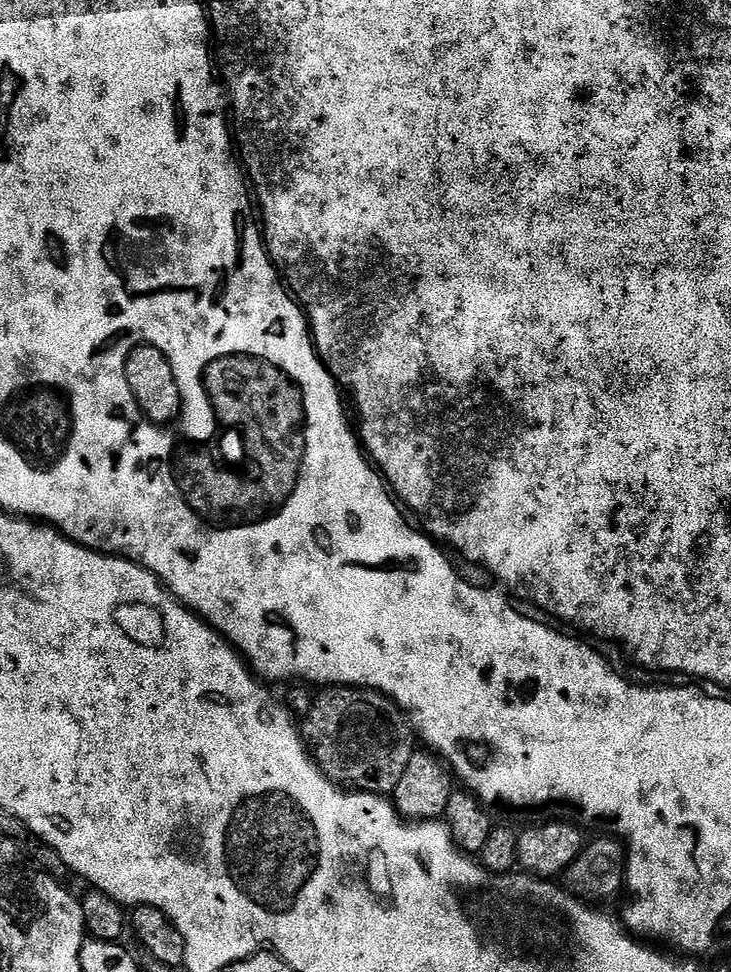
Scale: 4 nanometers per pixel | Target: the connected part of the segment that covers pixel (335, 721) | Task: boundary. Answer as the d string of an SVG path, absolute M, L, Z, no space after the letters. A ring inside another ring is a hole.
M328 686L313 699L310 710L302 718L302 735L305 745L320 772L334 784L353 792L390 794L402 778L412 753L417 751L418 740L408 717L400 711L395 700L375 692L373 688Z

